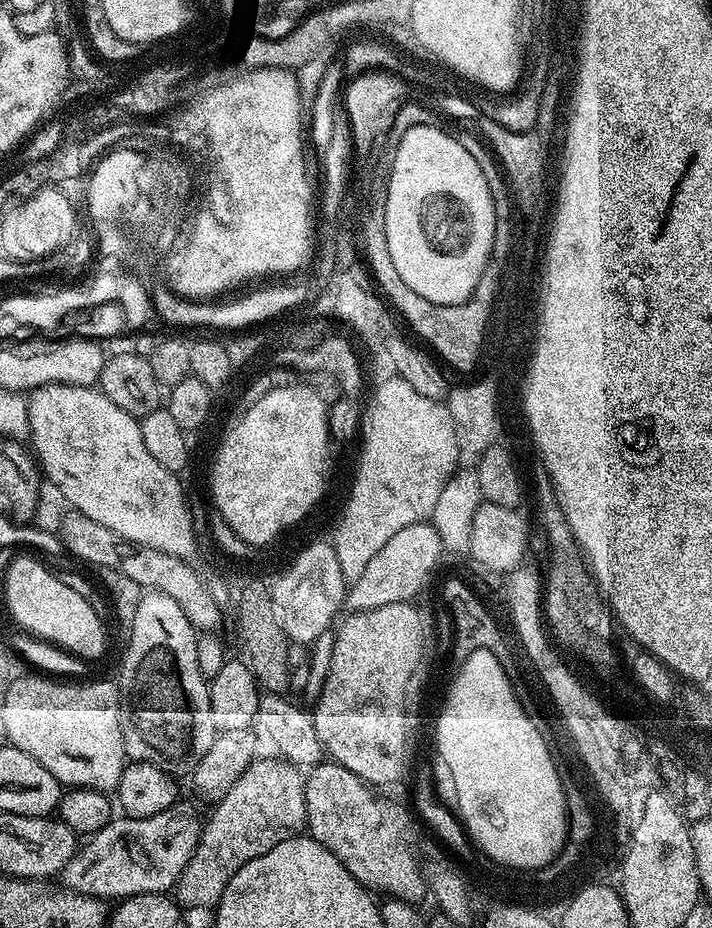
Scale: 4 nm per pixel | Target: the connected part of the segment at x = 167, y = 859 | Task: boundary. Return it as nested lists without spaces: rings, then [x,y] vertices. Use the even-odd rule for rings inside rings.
[[[183,802],[170,805],[166,810],[162,810],[162,814],[150,814],[150,818],[130,818],[121,815],[112,819],[106,826],[102,826],[102,830],[91,833],[89,840],[92,841],[85,848],[84,845],[77,847],[76,853],[63,868],[63,887],[83,896],[97,896],[105,902],[119,902],[130,896],[155,892],[171,893],[198,846],[201,831],[202,816],[200,820],[199,810],[194,805]]]

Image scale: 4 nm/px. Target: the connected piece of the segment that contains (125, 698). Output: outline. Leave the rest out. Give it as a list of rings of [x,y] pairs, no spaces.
[[[148,590],[138,602],[130,635],[132,637],[128,640],[124,661],[120,664],[120,680],[118,679],[125,757],[132,762],[158,766],[158,770],[173,778],[187,777],[202,762],[202,758],[206,758],[206,752],[218,735],[214,726],[214,714],[210,710],[209,681],[204,679],[202,670],[198,670],[198,633],[186,614],[182,614],[182,606],[178,606],[174,598],[166,598],[166,594]]]

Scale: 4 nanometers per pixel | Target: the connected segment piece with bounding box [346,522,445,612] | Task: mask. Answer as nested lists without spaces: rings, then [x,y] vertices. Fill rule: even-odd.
[[[431,522],[406,526],[390,538],[382,550],[370,559],[369,565],[357,580],[351,581],[346,592],[346,604],[349,609],[365,612],[367,608],[386,606],[394,602],[412,602],[424,588],[428,575],[436,568],[440,552],[445,551],[438,530]]]

